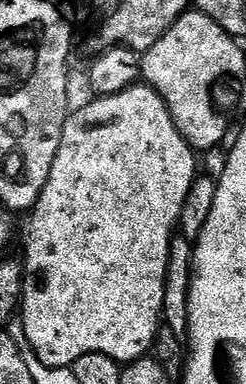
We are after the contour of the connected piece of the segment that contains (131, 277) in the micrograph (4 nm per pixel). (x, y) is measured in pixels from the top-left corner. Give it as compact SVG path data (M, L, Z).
M136 84L113 96L96 97L91 101L95 102L81 107L76 114L74 111L68 117L61 136L61 148L57 148L57 156L49 172L49 180L37 200L35 209L30 211L31 223L27 226L27 262L25 261L21 295L23 334L31 345L30 353L33 357L41 360L41 364L53 368L69 368L74 362L81 360L81 356L89 356L89 352L101 352L120 364L136 362L138 358L148 357L152 353L155 337L163 321L165 280L171 239L176 237L185 196L189 196L189 188L197 177L196 151L192 150L190 144L181 136L181 132L173 124L165 100L161 100L161 96L153 87Z

